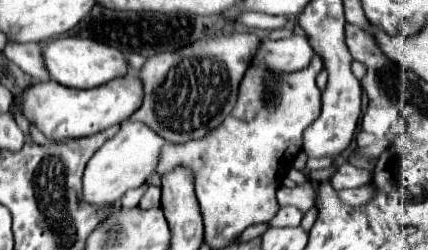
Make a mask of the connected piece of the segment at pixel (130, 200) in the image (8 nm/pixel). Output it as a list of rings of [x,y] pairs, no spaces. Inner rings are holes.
[[[143,185],[143,187],[135,189],[135,191],[127,191],[127,193],[121,197],[121,207],[125,207],[125,209],[137,207],[137,205],[139,205],[139,199],[141,199],[141,195],[145,193],[145,187],[147,187],[147,185]]]

